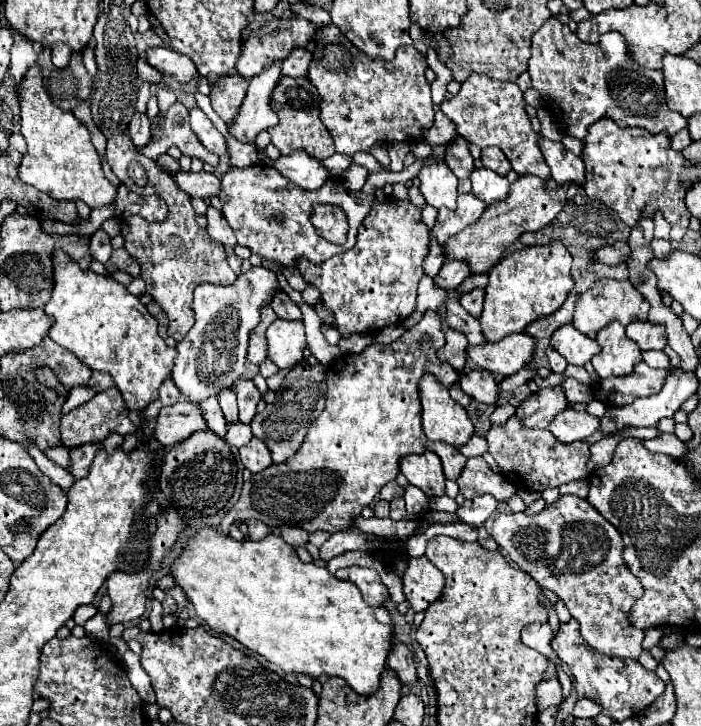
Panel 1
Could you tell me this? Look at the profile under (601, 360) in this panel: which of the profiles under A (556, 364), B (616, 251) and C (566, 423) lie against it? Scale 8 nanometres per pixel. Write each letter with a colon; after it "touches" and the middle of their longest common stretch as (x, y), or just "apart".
A: apart
B: apart
C: apart

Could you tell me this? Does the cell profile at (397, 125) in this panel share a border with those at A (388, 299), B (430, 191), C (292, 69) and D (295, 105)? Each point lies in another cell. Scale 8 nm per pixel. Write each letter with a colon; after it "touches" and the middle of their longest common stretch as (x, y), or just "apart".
A: apart
B: apart
C: touches (309, 65)
D: touches (319, 113)

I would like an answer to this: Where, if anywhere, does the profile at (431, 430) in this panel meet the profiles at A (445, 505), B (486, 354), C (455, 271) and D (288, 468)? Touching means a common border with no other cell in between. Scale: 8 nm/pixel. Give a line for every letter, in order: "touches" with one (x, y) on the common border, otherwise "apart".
A: apart
B: apart
C: apart
D: touches (420, 399)

